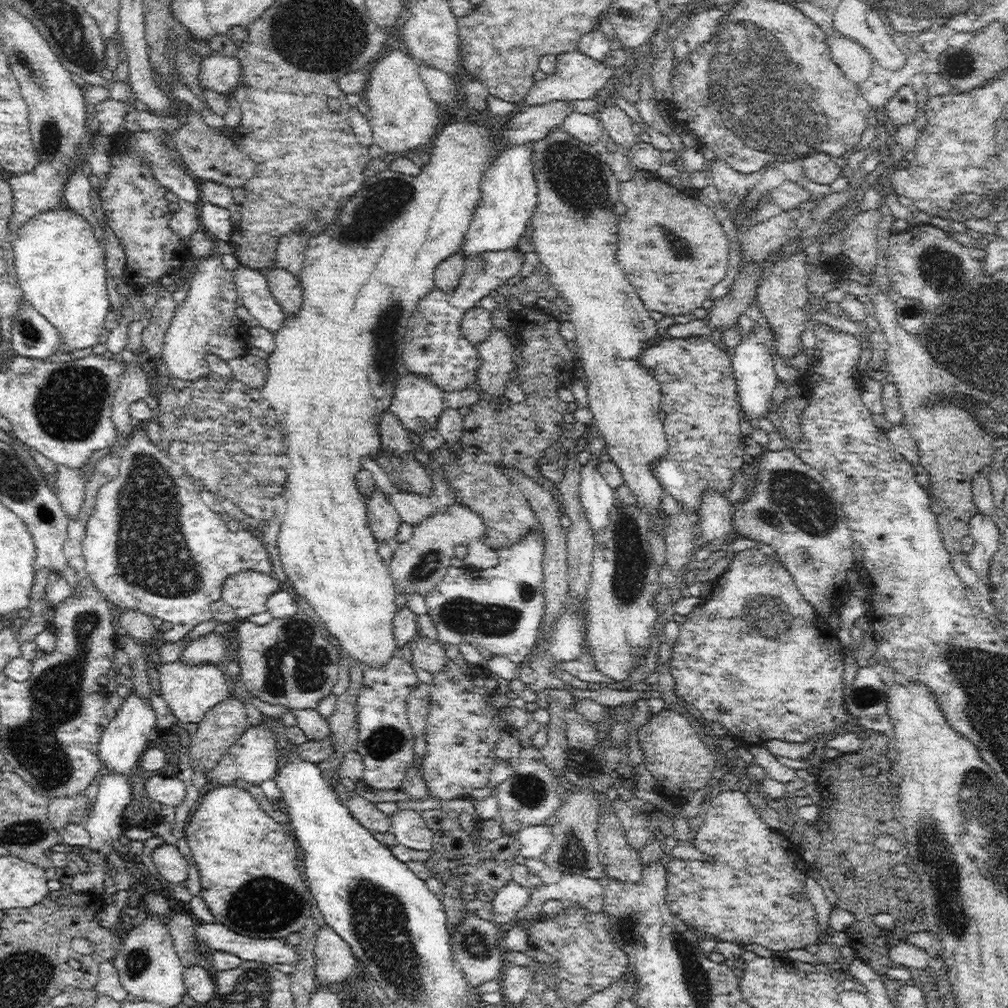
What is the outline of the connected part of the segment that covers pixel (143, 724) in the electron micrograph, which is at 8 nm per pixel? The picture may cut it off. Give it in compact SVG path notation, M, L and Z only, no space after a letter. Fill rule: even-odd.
M136 693L128 695L114 718L109 720L108 726L102 734L98 748L100 766L104 765L107 768L106 773L114 771L128 776L130 770L138 764L143 752L148 749L150 739L157 734L156 728L156 713L154 713L151 703L144 701Z

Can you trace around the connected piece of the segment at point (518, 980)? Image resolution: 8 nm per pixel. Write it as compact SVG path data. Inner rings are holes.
M507 964L499 980L500 992L508 1002L517 1004L523 1002L528 992L532 990L533 978L534 974L528 971L528 968Z

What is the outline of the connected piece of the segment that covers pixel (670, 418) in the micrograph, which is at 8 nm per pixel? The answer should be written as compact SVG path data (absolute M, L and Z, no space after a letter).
M707 336L661 337L647 346L641 361L661 386L661 409L666 412L663 427L668 451L664 458L658 458L658 462L652 466L654 477L662 485L664 493L681 502L689 515L694 514L701 508L700 502L707 491L716 491L728 496L734 476L744 464L744 436L740 431L742 407L738 404L736 396L736 379L732 372L731 357L721 344L714 343Z

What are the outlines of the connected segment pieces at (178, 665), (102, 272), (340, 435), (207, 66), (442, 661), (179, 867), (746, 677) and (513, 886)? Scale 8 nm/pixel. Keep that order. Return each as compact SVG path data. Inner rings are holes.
M181 659L164 663L159 669L161 690L159 695L166 701L172 714L178 718L179 724L185 722L200 722L204 715L228 695L225 672L218 663L184 664Z
M60 204L58 208L34 214L16 231L12 248L18 282L24 298L60 332L62 344L58 346L56 354L70 353L98 344L102 334L107 333L103 327L104 317L111 306L106 293L106 248L104 243L96 239L92 225L76 211Z
M467 121L448 124L435 135L432 140L432 152L429 163L422 164L420 174L416 176L394 172L388 168L382 172L367 176L364 184L353 195L350 195L341 206L338 220L332 222L324 232L309 238L305 249L305 260L300 276L303 290L303 301L300 310L285 319L284 324L274 334L275 347L267 358L267 375L260 389L260 396L269 402L274 409L278 422L284 430L286 455L290 459L288 478L284 486L286 514L281 522L281 530L276 542L279 559L283 571L289 578L294 592L306 599L316 611L320 620L329 632L338 640L341 648L350 660L363 662L369 667L385 667L387 662L398 654L398 646L393 633L393 620L396 614L396 587L392 578L389 561L384 561L378 553L378 540L374 537L367 520L367 502L355 484L356 474L362 469L360 459L363 456L374 459L381 450L380 416L390 409L394 398L394 386L403 372L406 372L403 361L403 338L408 319L414 314L418 301L435 288L433 279L436 267L446 258L461 251L466 232L472 220L472 213L480 200L480 183L488 167L495 161L499 152L494 150L495 144L490 130L484 126L471 124Z
M213 52L203 58L199 70L199 84L203 91L210 89L224 95L231 94L240 83L242 67L236 55L225 56Z
M417 636L411 647L414 664L430 673L440 672L449 661L444 646L436 639Z
M165 843L155 848L151 858L158 871L172 884L185 884L188 878L188 861L178 851L178 847Z
M747 548L737 552L728 570L709 583L712 585L712 590L704 597L700 605L685 616L684 622L679 623L679 635L672 646L668 662L669 672L675 680L675 694L681 697L681 700L696 706L706 721L719 722L737 742L749 746L762 745L774 738L795 743L808 738L820 738L821 741L823 736L836 734L836 730L844 728L846 718L848 718L844 711L846 706L843 697L842 674L845 673L845 664L842 662L844 657L842 652L844 652L844 647L840 644L836 631L799 592L790 571L760 549Z
M508 881L506 885L496 890L493 904L494 923L504 924L515 918L530 900L530 890L515 881Z

